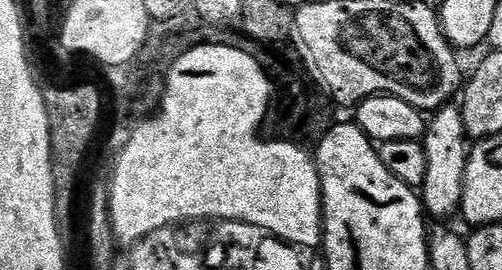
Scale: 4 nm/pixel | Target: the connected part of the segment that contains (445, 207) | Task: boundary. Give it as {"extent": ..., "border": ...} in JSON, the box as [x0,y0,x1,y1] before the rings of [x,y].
{"extent":[421,105,469,219],"border":[[[448,105],[434,112],[427,119],[427,130],[423,132],[421,142],[425,149],[425,181],[421,188],[423,210],[430,218],[432,215],[435,219],[447,219],[459,211],[469,154],[469,140],[459,107]]]}

